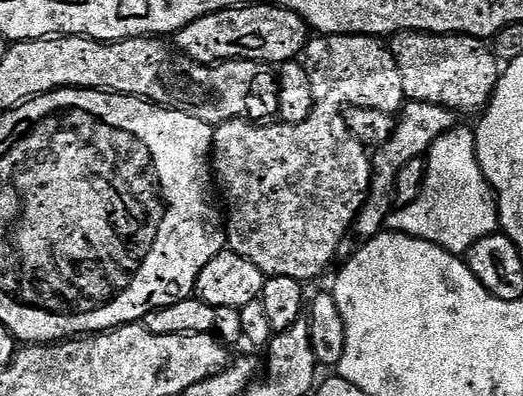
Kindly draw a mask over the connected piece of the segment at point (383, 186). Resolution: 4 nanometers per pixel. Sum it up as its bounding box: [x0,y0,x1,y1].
[341,101,458,255]

